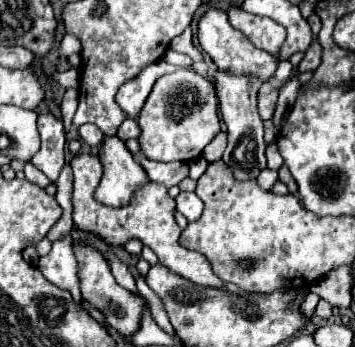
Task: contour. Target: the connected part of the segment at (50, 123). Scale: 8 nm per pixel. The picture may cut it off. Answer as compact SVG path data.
M46 112L46 114L40 114L38 118L38 132L40 132L42 146L32 156L30 162L54 182L64 166L64 146L66 146L64 124L60 118Z

